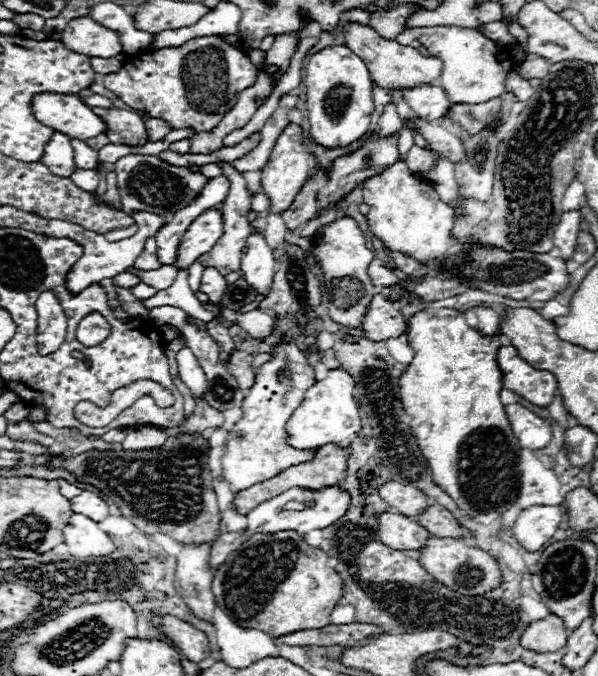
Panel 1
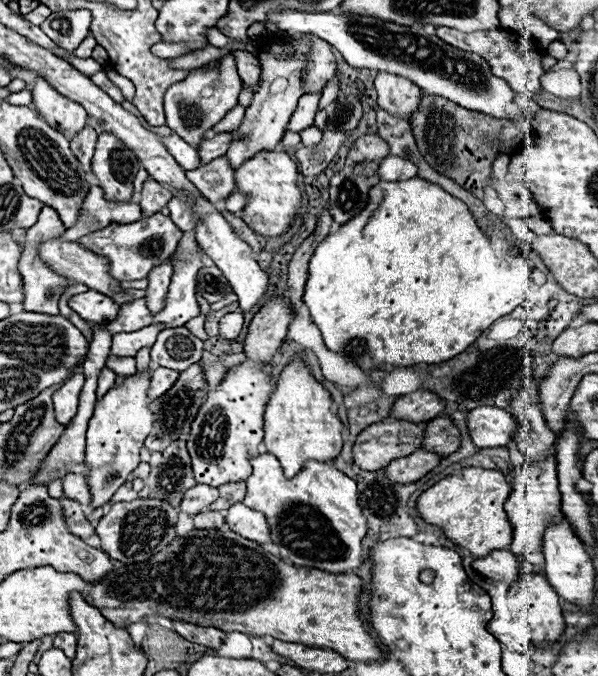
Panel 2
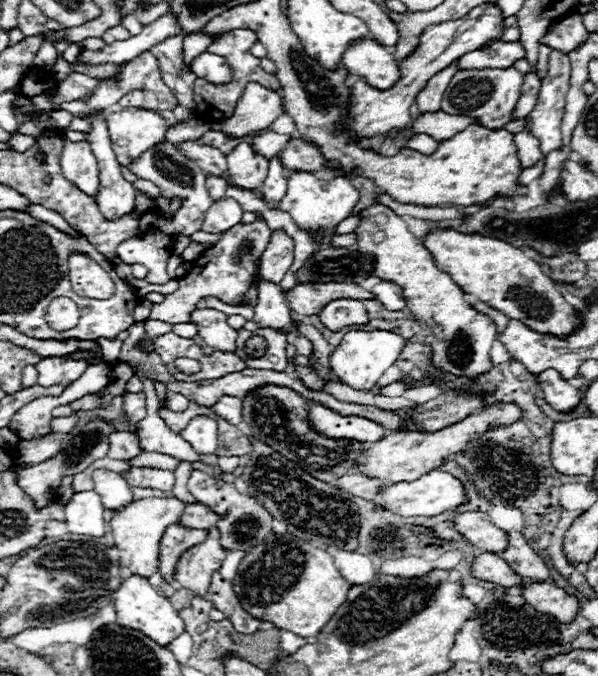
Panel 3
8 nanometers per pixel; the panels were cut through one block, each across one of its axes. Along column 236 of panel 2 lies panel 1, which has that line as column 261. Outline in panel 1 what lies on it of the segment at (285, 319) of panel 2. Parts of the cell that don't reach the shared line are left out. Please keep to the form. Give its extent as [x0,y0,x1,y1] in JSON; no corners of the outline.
[222,342,316,492]

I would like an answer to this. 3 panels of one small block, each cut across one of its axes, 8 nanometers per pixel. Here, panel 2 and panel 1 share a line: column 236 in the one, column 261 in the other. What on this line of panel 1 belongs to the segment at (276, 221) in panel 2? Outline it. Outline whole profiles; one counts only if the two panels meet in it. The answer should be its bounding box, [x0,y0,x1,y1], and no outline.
[260,124,314,214]

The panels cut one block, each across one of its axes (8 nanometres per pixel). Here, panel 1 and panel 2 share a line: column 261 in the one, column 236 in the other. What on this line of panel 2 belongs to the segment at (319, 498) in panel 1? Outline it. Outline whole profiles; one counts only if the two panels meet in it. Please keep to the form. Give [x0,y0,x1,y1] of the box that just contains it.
[226,502,272,544]

